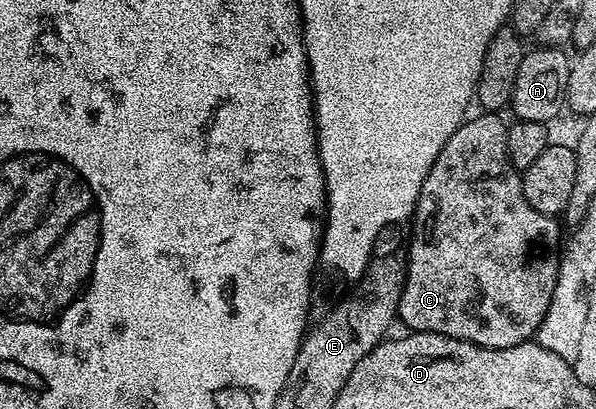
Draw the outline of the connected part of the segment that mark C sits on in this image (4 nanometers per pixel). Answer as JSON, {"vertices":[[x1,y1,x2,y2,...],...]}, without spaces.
{"vertices":[[481,112,478,118,470,117,462,122,461,127,457,129,451,136,451,140,447,140,447,144,443,144,443,152,439,152,439,156,435,160,435,164,431,164,431,168,427,172,427,180,423,180,423,188,419,192,419,200,417,201,417,209,413,212,411,225,413,225,413,239,409,242,409,258,407,257,407,269,405,271,405,290,401,294,401,299,397,305,397,318,405,321,410,331,428,332,430,334,442,334,443,336,451,336,459,340,467,340,474,342,477,346,486,346,487,348,507,348,514,346,520,342,528,342,536,335,539,324,543,320,543,316,547,316,547,308,551,304,551,296,555,292,555,284,557,283,557,260,559,257,559,247,563,242,563,234,557,231,557,222,553,218,548,218,544,209,533,206,527,200,527,196,523,196,523,188,521,187,521,174,509,163,509,153,507,152,507,132,509,127,506,119,501,119,502,115,497,112]]}

